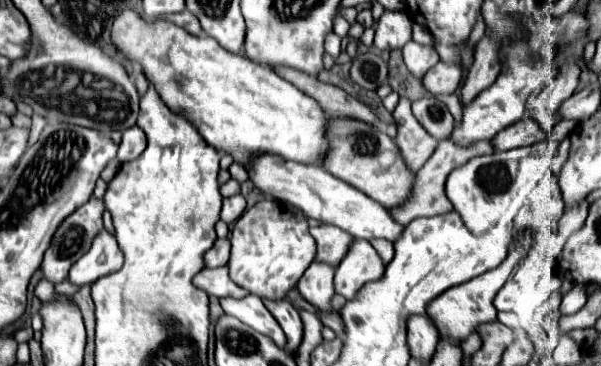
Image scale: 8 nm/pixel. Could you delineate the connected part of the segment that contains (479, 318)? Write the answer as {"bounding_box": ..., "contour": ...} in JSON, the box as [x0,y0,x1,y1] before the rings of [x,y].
{"bounding_box":[428,233,530,341],"contour":[[[524,233],[520,237],[520,243],[514,251],[508,253],[506,261],[502,261],[502,265],[482,273],[480,277],[474,277],[462,285],[456,285],[454,289],[448,289],[446,293],[438,295],[430,305],[428,305],[428,317],[434,319],[438,325],[442,325],[442,331],[446,333],[446,337],[452,337],[456,341],[464,341],[470,333],[476,331],[476,327],[480,323],[490,323],[496,319],[496,307],[492,305],[492,299],[496,295],[496,291],[510,279],[512,271],[516,269],[516,265],[520,263],[520,259],[526,253],[526,247],[530,245],[530,237]]]}

